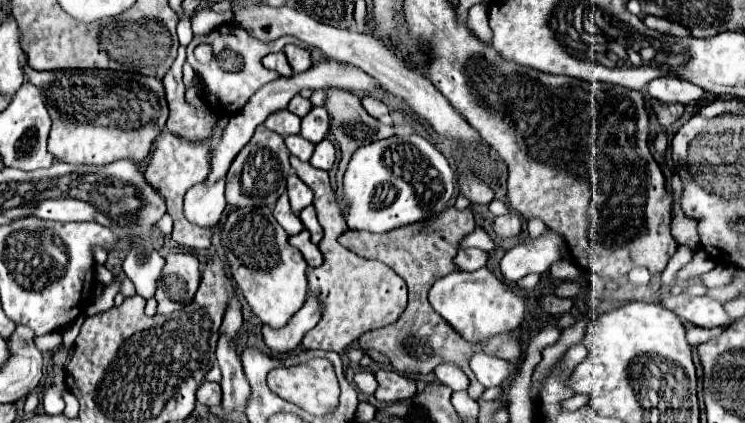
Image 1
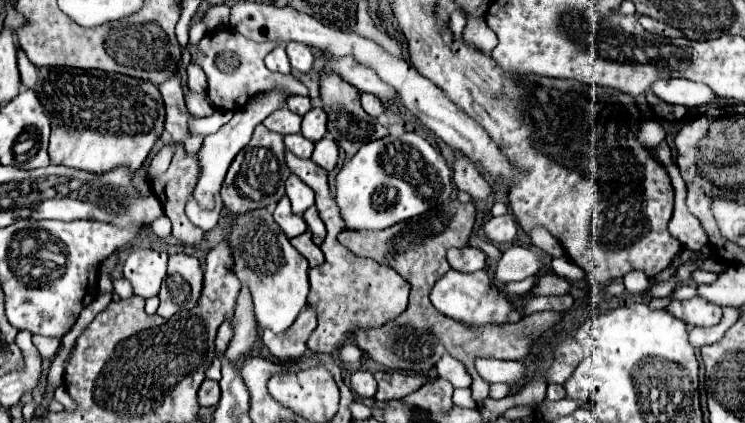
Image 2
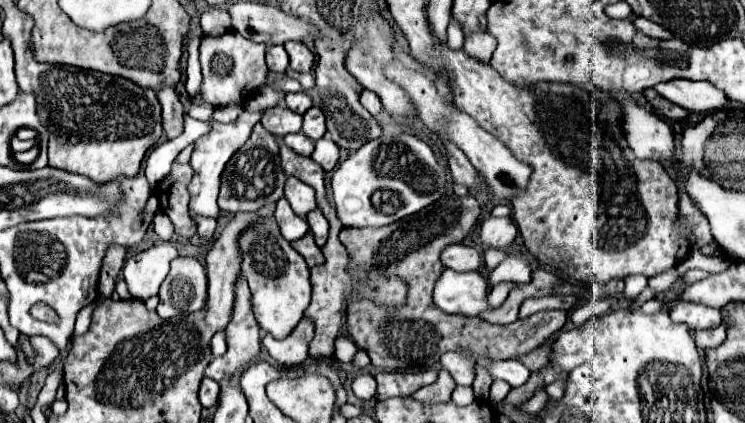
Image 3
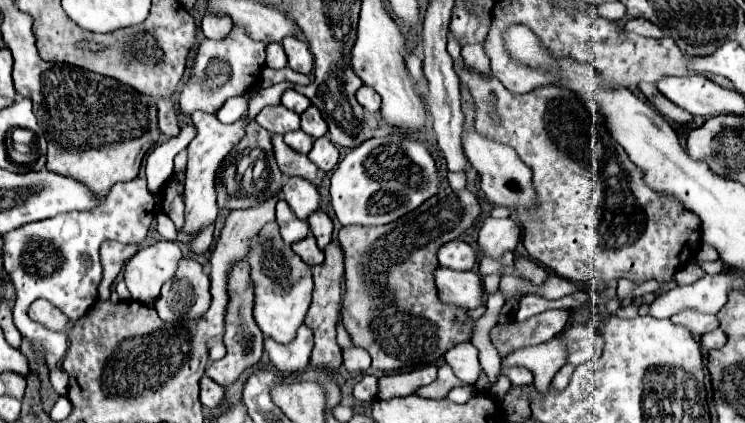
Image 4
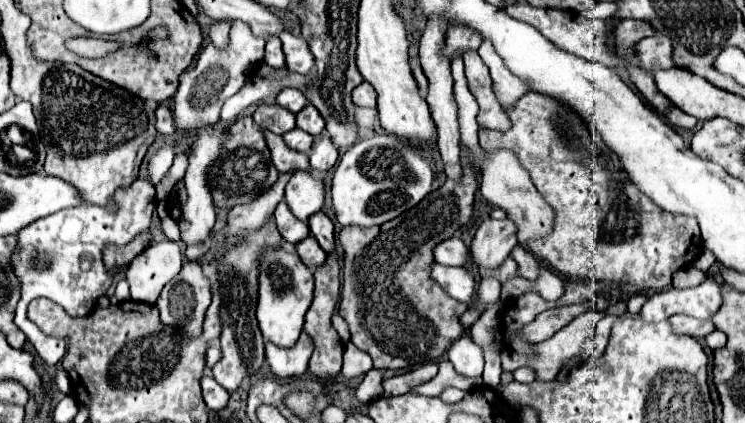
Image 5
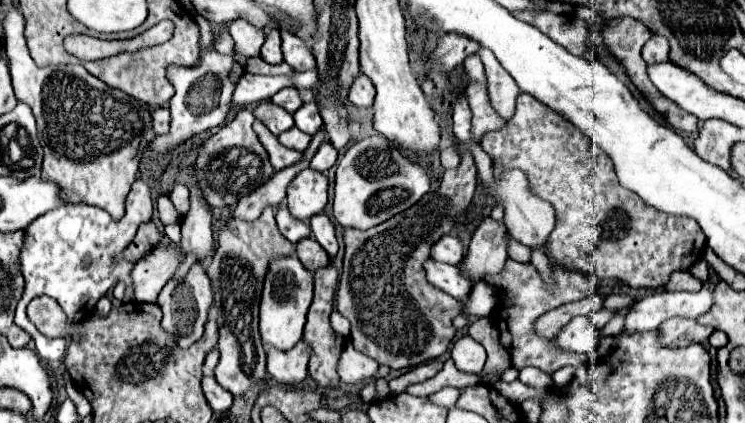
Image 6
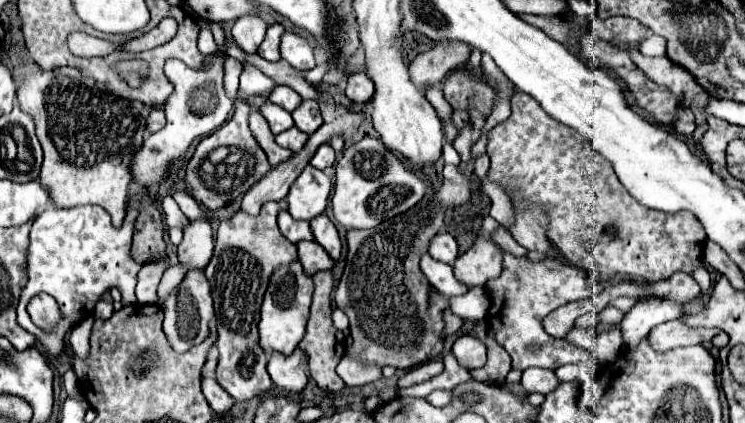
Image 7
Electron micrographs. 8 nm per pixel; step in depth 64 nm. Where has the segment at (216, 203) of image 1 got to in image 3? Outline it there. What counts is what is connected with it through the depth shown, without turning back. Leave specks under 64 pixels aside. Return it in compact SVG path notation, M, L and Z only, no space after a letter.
M196 216L194 222L196 222L196 226L198 226L198 236L200 236L200 238L210 238L210 236L212 236L212 232L214 232L214 228L216 228L216 218Z

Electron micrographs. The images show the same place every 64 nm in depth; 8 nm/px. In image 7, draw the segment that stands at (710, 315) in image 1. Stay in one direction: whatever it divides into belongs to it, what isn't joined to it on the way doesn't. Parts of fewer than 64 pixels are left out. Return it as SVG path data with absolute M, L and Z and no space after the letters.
M670 320L660 326L656 326L650 332L650 344L656 350L672 350L680 346L692 346L692 344L706 344L716 336L718 328L692 328L684 324L682 320Z

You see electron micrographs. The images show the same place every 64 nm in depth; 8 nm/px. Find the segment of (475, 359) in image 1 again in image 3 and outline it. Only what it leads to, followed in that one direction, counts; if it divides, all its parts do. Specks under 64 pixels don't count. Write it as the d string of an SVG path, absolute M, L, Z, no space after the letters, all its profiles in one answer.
M518 360L488 362L484 368L492 376L492 380L506 380L510 386L522 386L530 376L530 370L524 364L520 364Z

